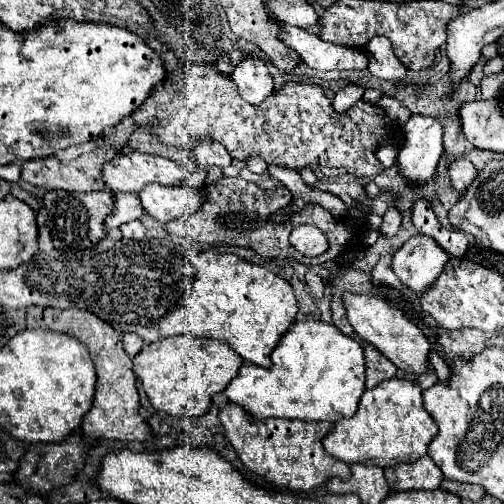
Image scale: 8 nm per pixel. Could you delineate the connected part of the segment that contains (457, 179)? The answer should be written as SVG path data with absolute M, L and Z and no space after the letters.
M456 158L448 168L449 178L451 178L451 184L455 190L463 192L477 176L477 170L475 166L471 164L471 161L467 158Z

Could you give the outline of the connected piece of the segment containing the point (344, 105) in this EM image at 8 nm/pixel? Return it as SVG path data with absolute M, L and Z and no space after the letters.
M347 84L341 90L337 90L335 100L333 100L333 108L335 112L347 112L355 102L359 102L363 98L365 88L361 84Z

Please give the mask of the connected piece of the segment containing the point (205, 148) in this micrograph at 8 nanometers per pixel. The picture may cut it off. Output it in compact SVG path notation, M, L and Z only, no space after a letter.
M201 142L201 148L195 148L193 154L197 158L197 164L199 164L201 172L205 172L211 166L225 168L225 166L231 164L231 156L227 154L227 150L221 144L211 144L211 142L203 144Z

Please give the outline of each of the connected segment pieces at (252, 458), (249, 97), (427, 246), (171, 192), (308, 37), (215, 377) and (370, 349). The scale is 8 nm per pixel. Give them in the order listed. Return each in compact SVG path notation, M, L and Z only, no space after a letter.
M227 404L225 408L221 408L219 418L225 428L227 440L233 444L245 468L273 486L297 494L309 494L311 490L319 488L321 484L325 484L335 476L341 480L349 480L351 476L349 464L329 456L321 446L321 438L333 428L333 424L329 422L311 424L301 420L277 420L277 418L259 422L251 420L249 414L237 408L235 404Z
M257 54L245 56L235 66L231 78L237 82L239 94L249 104L261 104L273 92L273 78L269 74L269 66Z
M415 236L397 248L391 268L407 288L421 296L421 292L427 292L435 284L447 262L447 254L433 238Z
M147 184L139 192L141 206L145 214L155 218L157 222L165 224L183 214L193 214L201 208L201 190L193 190L187 186L161 186L161 184Z
M283 24L283 40L289 48L293 48L301 60L321 72L329 70L365 70L367 68L367 56L363 52L357 52L355 48L341 48L333 46L325 40L321 40L317 34L307 32L303 28L287 26Z
M185 334L149 344L133 360L135 376L147 392L151 406L177 418L205 414L211 406L211 398L227 388L237 376L241 364L241 356L229 348L229 344Z
M359 340L359 344L363 344L365 350L365 364L367 364L367 388L377 386L383 380L389 380L397 374L397 368L369 342Z

